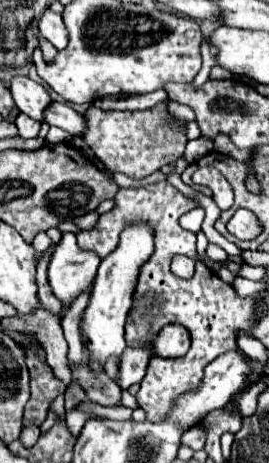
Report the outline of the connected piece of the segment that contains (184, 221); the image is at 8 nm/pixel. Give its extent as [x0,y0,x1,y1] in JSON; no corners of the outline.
[180,209,204,233]

